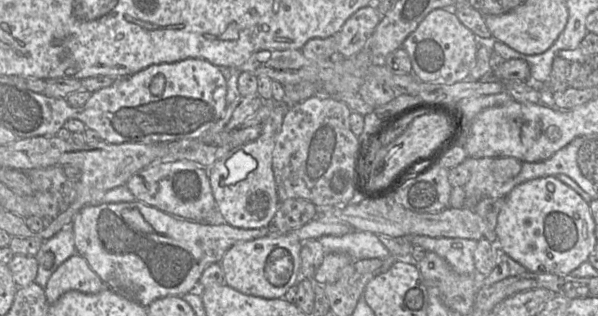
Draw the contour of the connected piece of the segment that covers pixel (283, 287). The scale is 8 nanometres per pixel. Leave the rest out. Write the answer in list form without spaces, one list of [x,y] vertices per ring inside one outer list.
[[[271,233],[267,236],[234,244],[224,254],[220,264],[224,272],[224,284],[245,295],[265,299],[283,298],[288,289],[300,279],[300,251],[303,242],[296,235]]]

